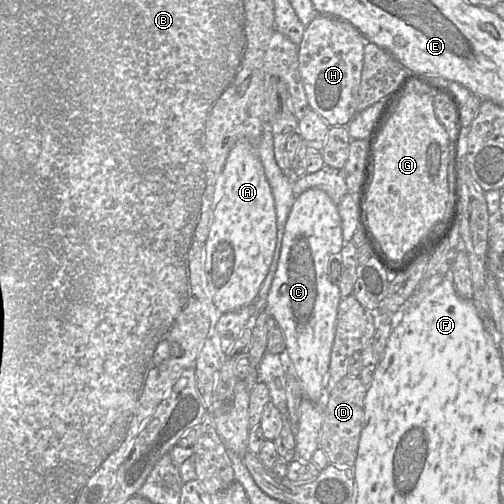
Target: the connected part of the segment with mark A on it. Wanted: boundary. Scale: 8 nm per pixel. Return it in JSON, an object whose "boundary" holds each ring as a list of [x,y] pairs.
{"boundary":[[[238,141],[229,152],[223,174],[223,196],[214,209],[205,247],[209,290],[221,314],[256,299],[272,264],[277,241],[274,198],[255,148],[247,141]]]}

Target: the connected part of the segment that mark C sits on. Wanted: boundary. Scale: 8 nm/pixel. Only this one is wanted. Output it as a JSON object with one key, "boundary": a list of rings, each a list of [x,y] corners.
{"boundary":[[[317,188],[308,189],[297,196],[286,221],[277,270],[268,292],[265,311],[276,320],[282,330],[285,351],[293,362],[304,394],[314,402],[324,402],[338,306],[342,299],[338,284],[332,282],[328,276],[328,261],[332,255],[341,253],[343,244],[341,218],[332,199]]]}

